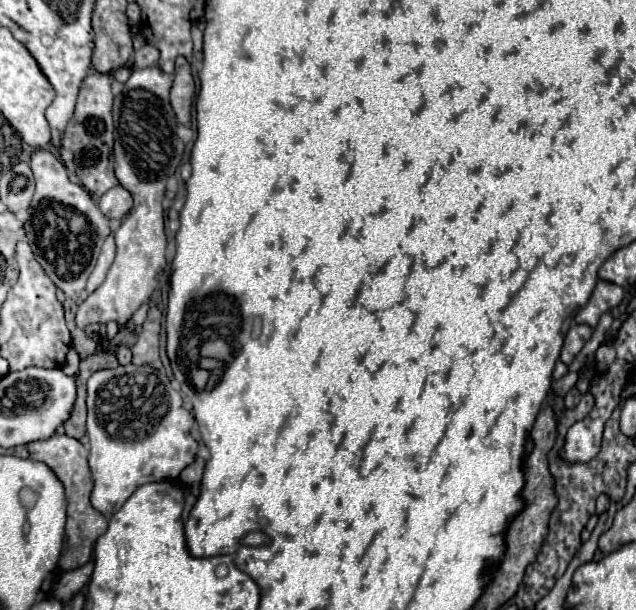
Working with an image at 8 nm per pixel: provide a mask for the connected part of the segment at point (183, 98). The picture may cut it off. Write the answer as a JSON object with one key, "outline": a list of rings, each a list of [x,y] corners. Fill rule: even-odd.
{"outline":[[[177,58],[175,64],[175,82],[171,88],[171,106],[177,114],[179,124],[191,126],[191,104],[195,96],[195,84],[191,76],[191,68],[185,58]]]}

